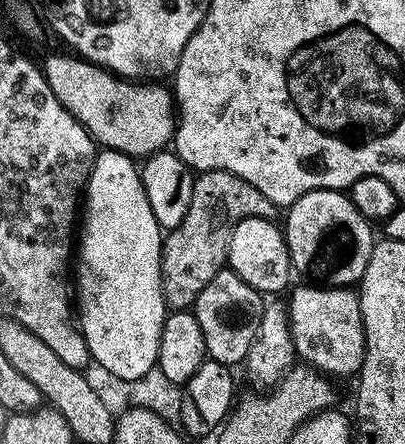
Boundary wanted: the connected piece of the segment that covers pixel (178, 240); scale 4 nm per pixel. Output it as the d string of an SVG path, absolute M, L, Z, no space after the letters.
M200 172L192 186L192 202L188 202L188 214L180 226L169 229L162 242L162 293L167 309L186 310L212 282L216 273L223 271L227 263L226 251L230 245L230 232L244 218L274 220L280 212L256 186L236 178L231 172Z

